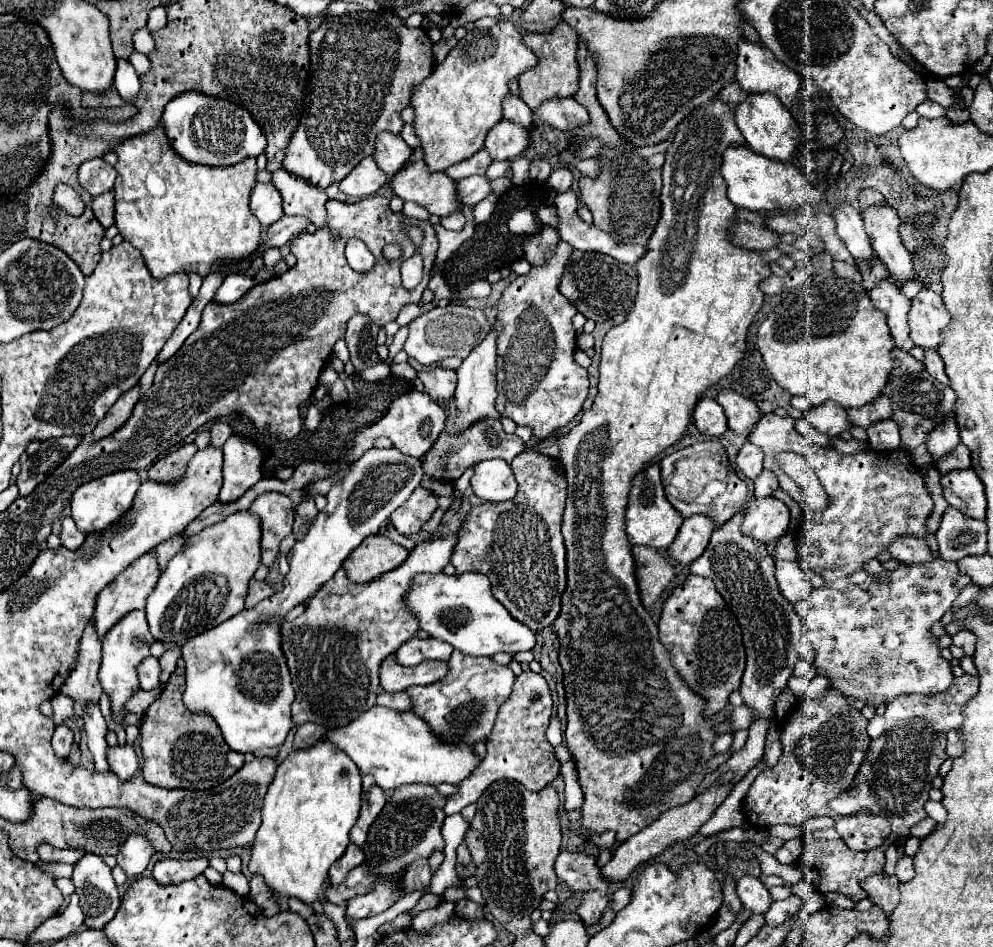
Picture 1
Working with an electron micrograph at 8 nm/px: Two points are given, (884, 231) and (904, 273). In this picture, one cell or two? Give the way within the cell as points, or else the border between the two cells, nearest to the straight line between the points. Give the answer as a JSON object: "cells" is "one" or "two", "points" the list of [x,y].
{"cells":"one","points":[[897,252]]}

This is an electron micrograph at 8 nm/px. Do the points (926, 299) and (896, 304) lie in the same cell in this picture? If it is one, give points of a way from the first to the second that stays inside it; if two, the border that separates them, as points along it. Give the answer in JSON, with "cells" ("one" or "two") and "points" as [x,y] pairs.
{"cells":"two","points":[[911,301],[911,306],[907,315],[907,323],[910,329],[909,337],[912,339],[914,345]]}

